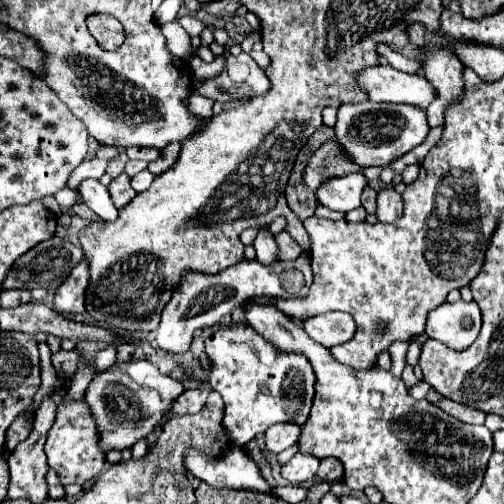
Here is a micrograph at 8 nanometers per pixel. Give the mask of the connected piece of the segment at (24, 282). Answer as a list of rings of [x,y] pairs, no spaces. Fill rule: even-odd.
[[[58,236],[34,246],[28,250],[24,256],[20,256],[20,262],[12,266],[12,272],[8,274],[8,280],[4,280],[4,288],[24,288],[24,290],[34,290],[34,288],[44,288],[44,290],[56,290],[72,272],[72,268],[82,260],[82,248],[74,246],[68,240],[62,240]]]

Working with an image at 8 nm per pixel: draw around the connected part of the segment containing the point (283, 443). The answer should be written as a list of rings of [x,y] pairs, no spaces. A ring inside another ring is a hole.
[[[276,424],[266,430],[266,450],[268,452],[282,452],[298,442],[302,428],[298,424]]]

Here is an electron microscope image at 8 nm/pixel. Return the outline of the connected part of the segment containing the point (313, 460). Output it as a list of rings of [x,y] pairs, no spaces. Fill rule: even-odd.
[[[298,452],[290,462],[286,462],[282,466],[282,476],[290,484],[300,484],[300,482],[306,482],[306,480],[310,480],[310,478],[316,476],[318,464],[320,464],[320,460],[316,456]]]

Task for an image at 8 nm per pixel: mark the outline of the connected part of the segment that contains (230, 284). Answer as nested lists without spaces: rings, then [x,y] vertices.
[[[304,252],[298,260],[292,262],[274,262],[274,264],[260,264],[258,260],[240,260],[234,266],[224,268],[218,274],[204,274],[204,272],[192,272],[186,270],[180,278],[180,284],[174,288],[172,292],[172,300],[166,304],[164,312],[162,312],[162,320],[158,326],[158,346],[168,350],[168,352],[186,352],[190,348],[192,342],[192,334],[196,328],[210,328],[214,324],[218,324],[226,314],[230,314],[234,308],[242,306],[248,298],[256,298],[256,296],[272,296],[272,298],[304,298],[308,294],[312,286],[312,266],[310,266],[310,254]]]

